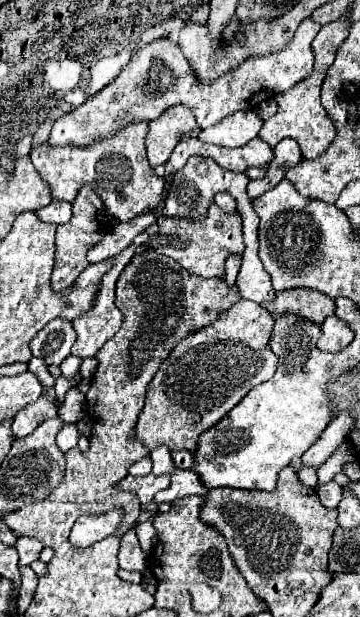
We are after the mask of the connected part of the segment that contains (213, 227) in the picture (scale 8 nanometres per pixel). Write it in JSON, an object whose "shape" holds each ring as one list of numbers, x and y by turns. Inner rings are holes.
{"shape":[[212,205,206,219,202,221,186,221,186,219,170,219,166,215,160,215,158,219,158,233,170,233,170,235,182,235,182,239,188,241,186,249,176,247,158,247,158,253,168,255,176,259,184,269,190,273,202,275,202,277,224,277,224,261,230,253,242,253,244,241,242,241,242,217,238,213,224,213,218,205]]}

